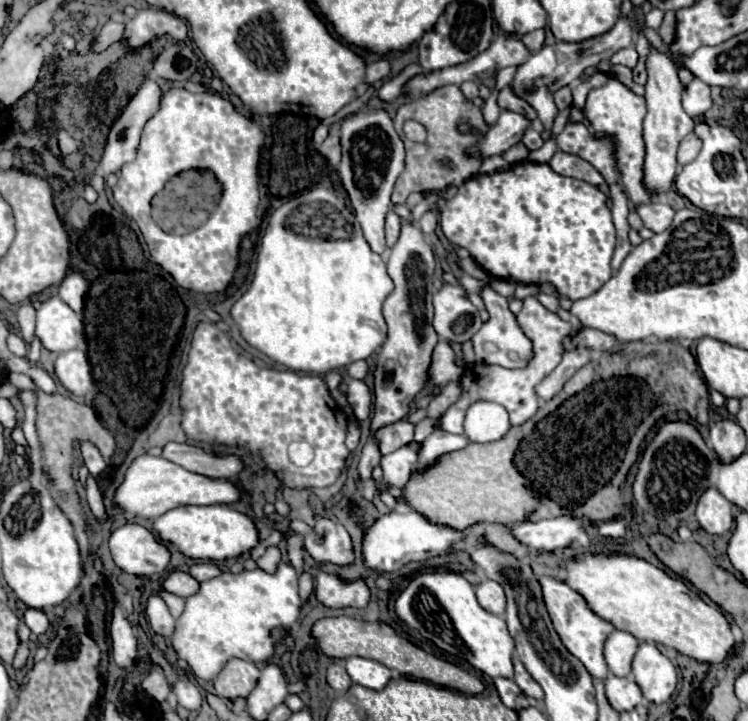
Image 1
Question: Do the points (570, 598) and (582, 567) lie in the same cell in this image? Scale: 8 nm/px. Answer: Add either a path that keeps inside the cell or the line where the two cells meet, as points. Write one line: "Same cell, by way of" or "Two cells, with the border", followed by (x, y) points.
Two cells, with the border (563, 578), (570, 587), (576, 589), (578, 593), (581, 593), (586, 598), (590, 609), (593, 609), (594, 613), (612, 623), (615, 628)

